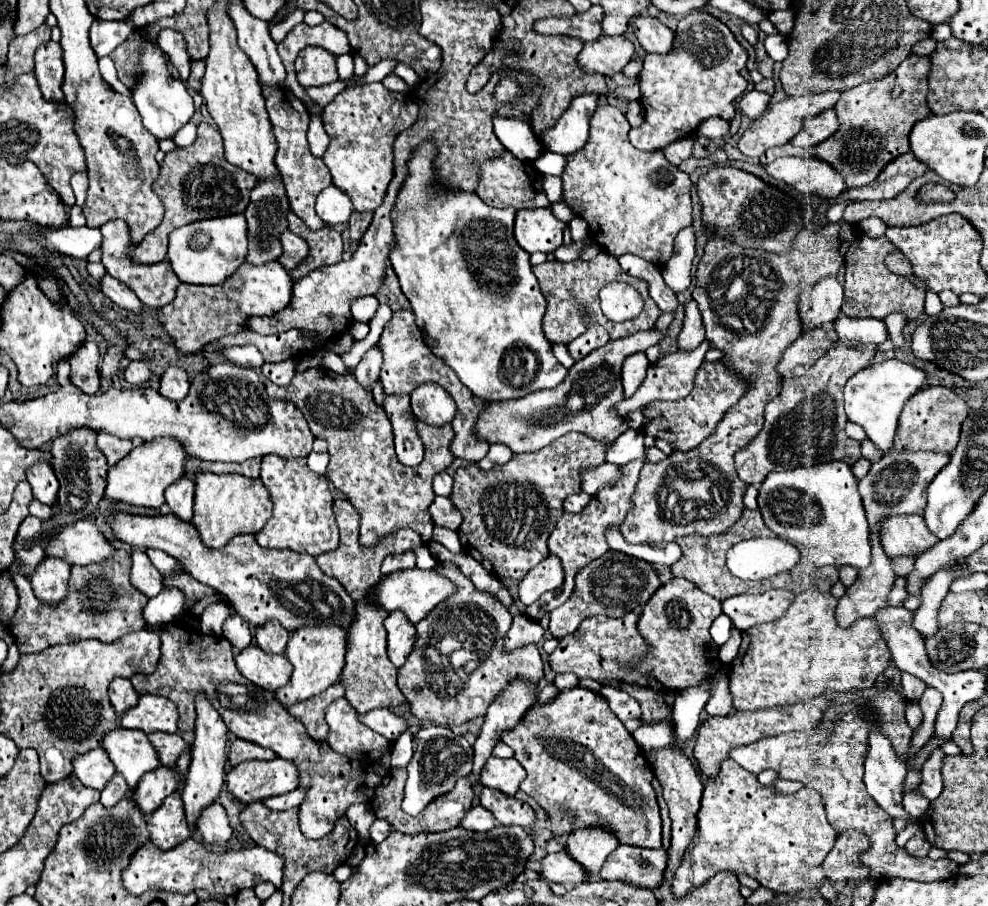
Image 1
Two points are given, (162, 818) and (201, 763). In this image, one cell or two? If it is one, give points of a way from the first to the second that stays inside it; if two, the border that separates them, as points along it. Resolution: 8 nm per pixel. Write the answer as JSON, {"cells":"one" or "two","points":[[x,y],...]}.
{"cells":"two","points":[[190,748],[192,761],[186,774],[186,786],[182,790],[182,800],[186,820],[191,828],[191,833],[195,834]]}

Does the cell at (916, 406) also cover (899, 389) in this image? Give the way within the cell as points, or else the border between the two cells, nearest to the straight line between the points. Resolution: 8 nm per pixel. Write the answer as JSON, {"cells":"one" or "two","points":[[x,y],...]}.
{"cells":"two","points":[[891,451],[891,445],[896,435],[898,420],[904,404],[918,390],[923,389],[925,386]]}

